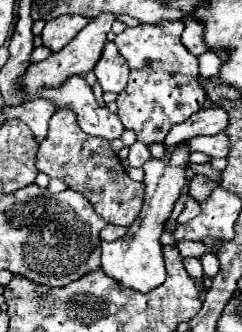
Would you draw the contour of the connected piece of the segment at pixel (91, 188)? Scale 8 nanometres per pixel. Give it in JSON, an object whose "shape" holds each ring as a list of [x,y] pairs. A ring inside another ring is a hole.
{"shape":[[[56,111],[52,115],[48,137],[38,149],[36,167],[48,177],[62,179],[68,189],[82,193],[106,223],[130,227],[142,209],[144,185],[128,177],[120,159],[110,149],[110,141],[82,135],[82,131],[78,131],[72,111]]]}

